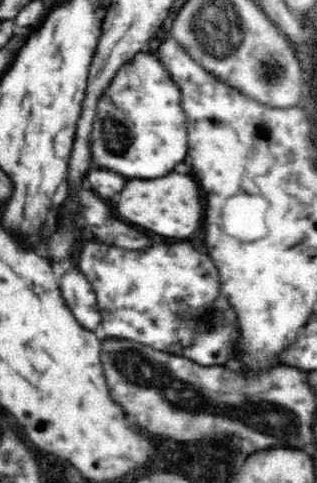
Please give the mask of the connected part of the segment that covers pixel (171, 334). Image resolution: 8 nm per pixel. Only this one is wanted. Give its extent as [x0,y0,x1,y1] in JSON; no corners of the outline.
[75,240,237,366]

